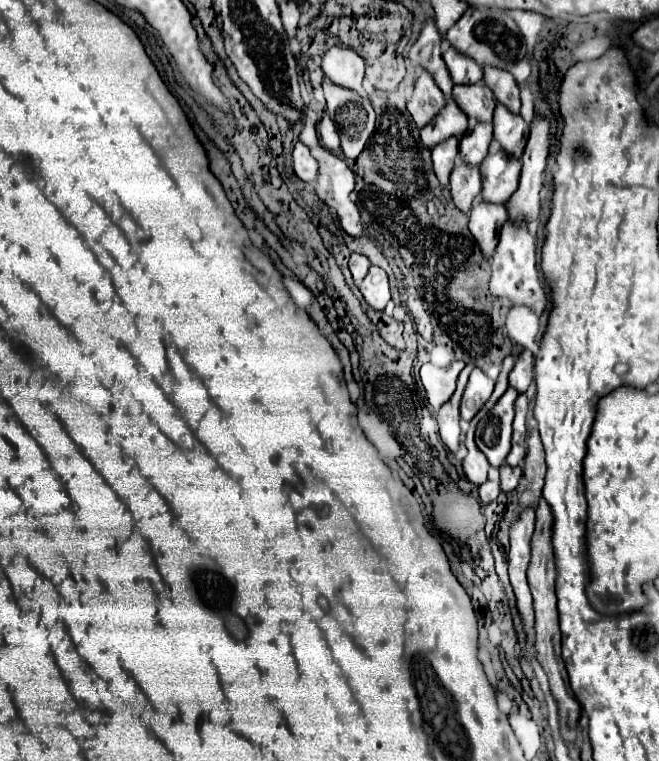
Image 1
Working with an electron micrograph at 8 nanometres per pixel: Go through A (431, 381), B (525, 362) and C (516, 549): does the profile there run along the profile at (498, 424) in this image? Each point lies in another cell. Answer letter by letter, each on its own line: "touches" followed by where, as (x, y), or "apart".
A: apart
B: touches (514, 388)
C: apart

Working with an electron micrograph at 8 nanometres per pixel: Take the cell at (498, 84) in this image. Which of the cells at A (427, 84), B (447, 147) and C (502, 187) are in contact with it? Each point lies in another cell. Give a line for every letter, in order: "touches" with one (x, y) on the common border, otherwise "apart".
A: apart
B: apart
C: apart

